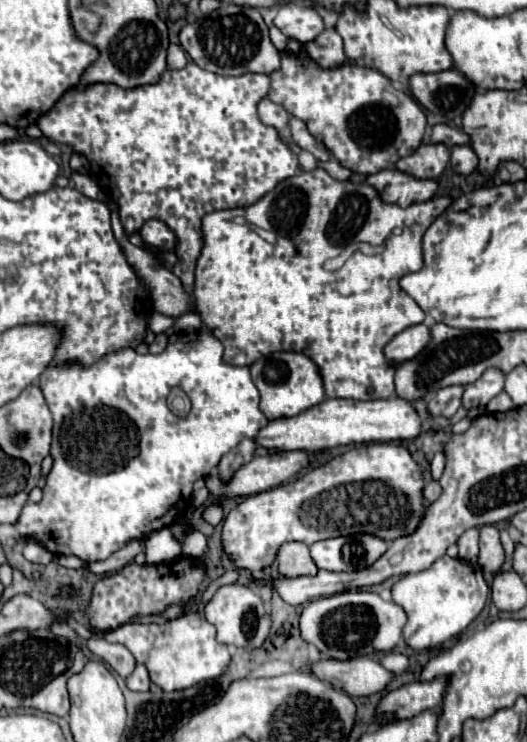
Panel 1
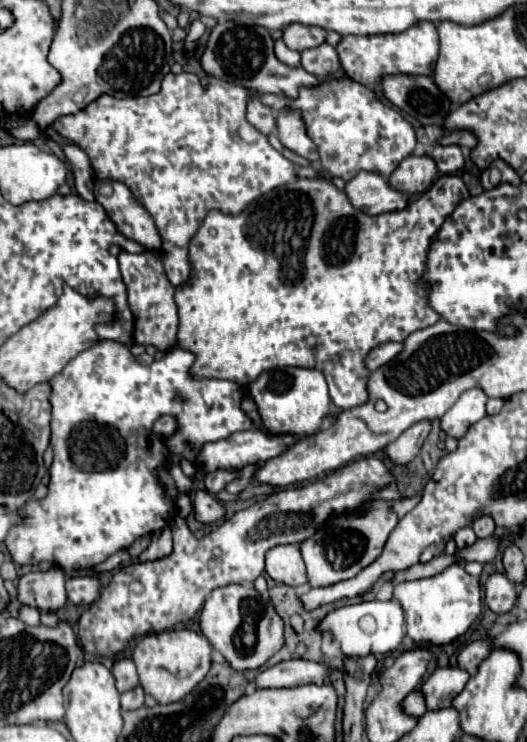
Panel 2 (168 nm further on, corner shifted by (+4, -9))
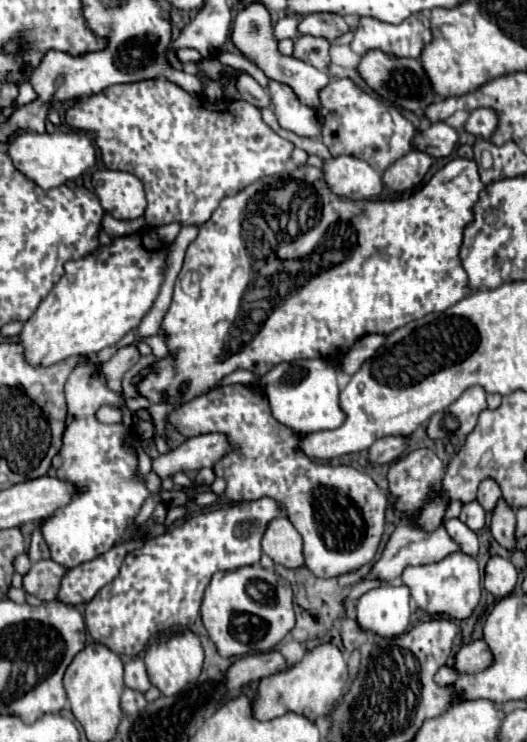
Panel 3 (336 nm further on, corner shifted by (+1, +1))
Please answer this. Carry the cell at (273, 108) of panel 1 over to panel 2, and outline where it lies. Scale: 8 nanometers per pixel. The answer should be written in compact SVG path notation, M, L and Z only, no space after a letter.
M253 98L249 102L249 108L247 108L247 120L263 134L269 134L275 126L277 126L277 118L273 114L273 110L265 104L261 104L257 98Z

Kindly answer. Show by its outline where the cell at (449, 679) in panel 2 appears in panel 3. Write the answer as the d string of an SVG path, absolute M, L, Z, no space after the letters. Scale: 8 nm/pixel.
M474 640L466 646L460 648L460 652L456 654L456 660L454 660L454 666L464 674L464 672L482 672L484 668L492 666L494 662L494 656L488 648L488 644L484 640Z

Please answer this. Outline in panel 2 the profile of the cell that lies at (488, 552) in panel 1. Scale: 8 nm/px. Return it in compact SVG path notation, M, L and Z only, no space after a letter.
M483 516L481 520L475 520L471 528L473 528L473 532L477 534L477 538L481 540L481 538L487 538L487 536L493 536L493 532L495 532L495 522L493 522L491 518Z

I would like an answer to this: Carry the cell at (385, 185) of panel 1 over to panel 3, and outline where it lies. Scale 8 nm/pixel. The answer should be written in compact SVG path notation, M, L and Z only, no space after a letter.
M336 156L324 160L324 180L338 196L352 200L366 200L382 192L382 176L352 156Z

